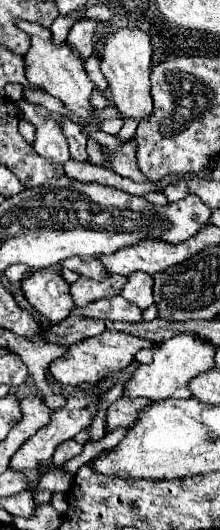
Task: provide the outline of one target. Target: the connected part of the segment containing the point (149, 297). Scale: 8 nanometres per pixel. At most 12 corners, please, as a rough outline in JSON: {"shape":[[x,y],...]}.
{"shape":[[135,271],[121,295],[137,307],[153,303],[153,277]]}

